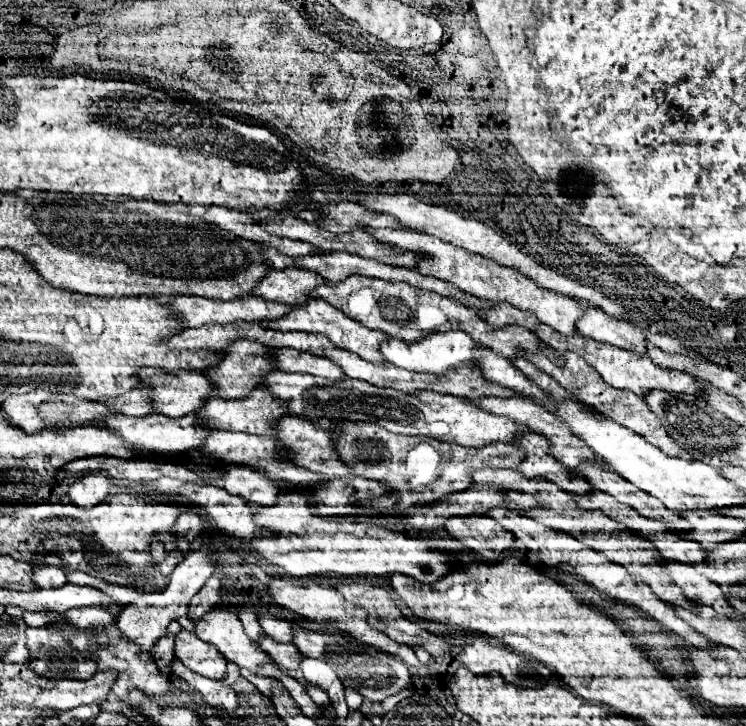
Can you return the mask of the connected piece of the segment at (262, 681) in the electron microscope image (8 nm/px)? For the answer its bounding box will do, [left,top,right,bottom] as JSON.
[242,672,280,698]

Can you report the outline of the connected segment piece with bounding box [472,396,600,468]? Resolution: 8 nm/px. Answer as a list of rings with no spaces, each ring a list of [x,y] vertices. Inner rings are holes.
[[[512,396],[512,398],[476,398],[472,400],[472,404],[476,408],[484,408],[486,412],[492,412],[496,416],[506,416],[510,420],[514,420],[516,424],[526,424],[528,428],[534,428],[538,434],[542,434],[548,442],[550,442],[550,454],[562,462],[564,466],[576,468],[580,464],[580,460],[596,460],[600,462],[600,458],[592,456],[592,452],[588,452],[588,448],[584,448],[584,442],[572,434],[572,430],[564,428],[564,424],[560,424],[550,412],[546,412],[544,408],[540,408],[538,404],[532,404],[532,400],[522,398],[522,396]]]

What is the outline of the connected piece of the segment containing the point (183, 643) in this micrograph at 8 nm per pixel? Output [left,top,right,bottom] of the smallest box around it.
[174,630,226,680]

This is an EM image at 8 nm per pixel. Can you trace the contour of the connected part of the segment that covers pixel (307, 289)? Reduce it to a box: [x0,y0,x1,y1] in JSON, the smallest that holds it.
[252,268,324,304]

